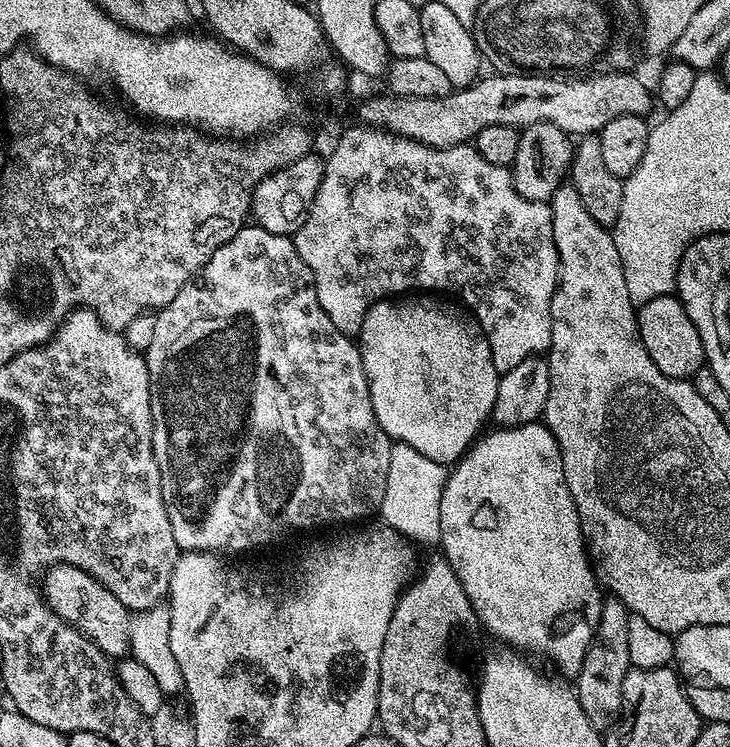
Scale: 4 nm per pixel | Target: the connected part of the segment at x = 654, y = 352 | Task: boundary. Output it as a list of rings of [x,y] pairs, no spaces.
[[[673,294],[662,298],[650,298],[650,302],[639,305],[636,321],[642,338],[642,346],[650,356],[650,362],[675,380],[687,380],[695,377],[696,371],[705,367],[704,347],[702,338],[698,338],[698,330],[686,314],[680,297]]]

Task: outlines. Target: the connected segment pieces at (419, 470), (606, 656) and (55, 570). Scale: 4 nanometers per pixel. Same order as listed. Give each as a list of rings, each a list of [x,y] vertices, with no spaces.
[[[393,443],[390,450],[390,470],[386,474],[386,494],[378,516],[383,523],[405,540],[415,544],[439,545],[442,534],[442,490],[448,481],[449,469],[443,464],[418,454],[414,446]]]
[[[615,598],[604,600],[600,621],[592,632],[592,641],[586,650],[586,658],[580,673],[574,677],[574,691],[586,718],[590,718],[597,730],[611,729],[620,719],[622,711],[622,682],[626,682],[630,662],[630,650],[626,643],[626,622],[630,613],[623,602]]]
[[[55,564],[42,576],[43,597],[50,610],[80,631],[108,657],[124,658],[130,652],[130,622],[133,613],[102,582],[78,566]]]

